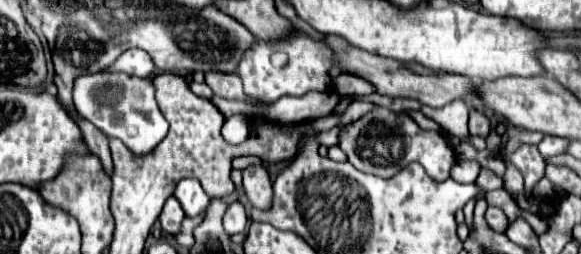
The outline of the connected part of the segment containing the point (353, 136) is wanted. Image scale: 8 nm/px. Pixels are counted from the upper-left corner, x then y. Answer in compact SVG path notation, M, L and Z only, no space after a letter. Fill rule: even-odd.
M375 107L373 111L369 111L369 115L357 119L357 123L345 125L339 133L337 145L343 149L347 161L353 167L357 167L363 173L371 173L385 179L397 175L397 171L417 161L425 167L431 179L445 181L449 177L451 165L457 161L453 147L437 131L425 131L405 111L393 113L387 107ZM393 139L399 141L397 147L393 147Z

